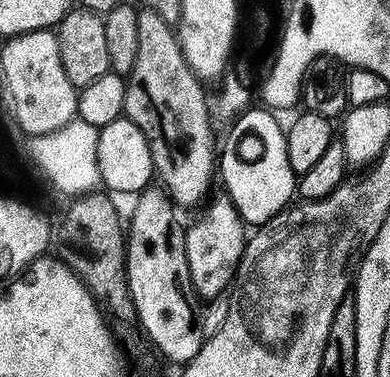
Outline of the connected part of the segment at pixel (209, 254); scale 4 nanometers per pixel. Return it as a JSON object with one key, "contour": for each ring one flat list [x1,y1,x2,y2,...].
{"contour":[[220,196,193,223,184,227,185,232,185,251,187,252,187,268,191,272,191,284,193,293,198,299,217,298,221,293,224,295,230,289,231,283,235,278,235,271,241,265,241,254,245,251,247,241,246,223,241,221,241,215,233,207,233,203,228,197]]}

